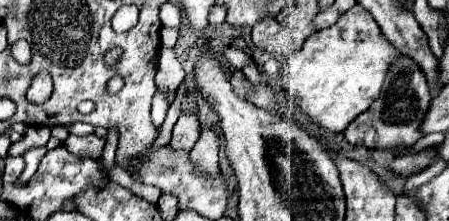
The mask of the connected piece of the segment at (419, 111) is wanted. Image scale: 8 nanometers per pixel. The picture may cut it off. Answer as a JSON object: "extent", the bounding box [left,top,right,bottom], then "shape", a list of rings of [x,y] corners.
{"extent":[345,53,431,149],"shape":[[[401,53],[401,57],[393,63],[393,67],[387,69],[385,85],[379,99],[373,101],[373,105],[369,107],[369,111],[365,111],[365,115],[359,115],[357,119],[353,119],[353,123],[349,123],[349,127],[345,129],[345,139],[355,147],[367,147],[367,149],[371,147],[387,149],[399,143],[411,145],[423,137],[417,131],[417,127],[421,125],[421,119],[425,117],[429,103],[431,103],[431,89],[427,85],[425,73],[411,57]]]}

